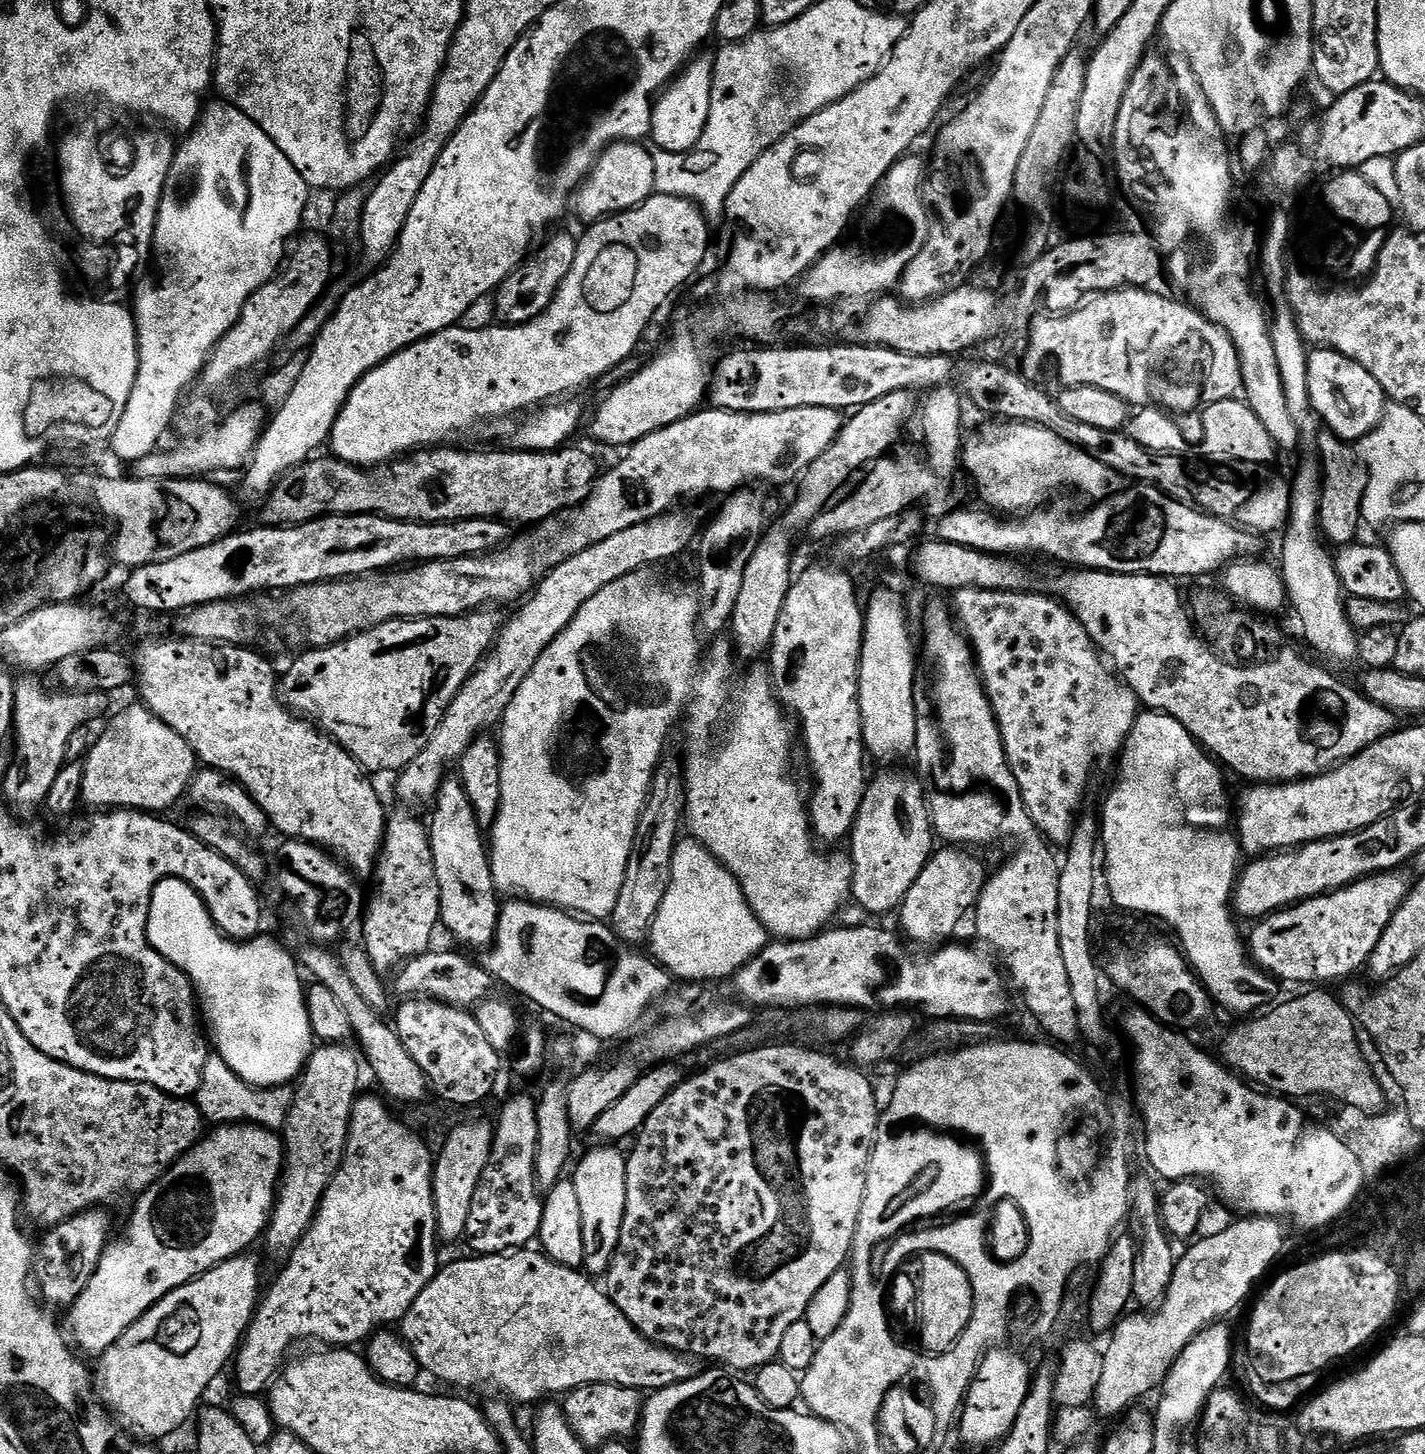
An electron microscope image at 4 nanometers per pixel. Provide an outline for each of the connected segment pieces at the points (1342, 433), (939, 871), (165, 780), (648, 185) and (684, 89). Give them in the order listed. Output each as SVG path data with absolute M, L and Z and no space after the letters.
M1313 347L1308 354L1308 389L1310 390L1310 402L1312 411L1317 417L1324 419L1324 424L1336 435L1335 439L1340 442L1359 442L1364 436L1369 436L1384 416L1386 397L1382 386L1378 386L1378 378L1362 370L1358 362L1346 358L1340 352L1332 348Z
M944 846L933 851L932 857L926 862L926 866L922 870L922 874L918 874L918 878L914 878L914 886L910 886L910 890L906 894L906 898L900 903L898 909L898 917L900 916L900 924L904 927L903 935L909 941L916 941L922 944L932 944L928 946L936 946L949 941L952 931L959 926L964 920L964 915L971 913L976 907L976 899L980 897L980 891L984 889L984 881L986 879L986 871L984 872L984 864L976 856L971 856L971 851L965 850L960 846Z
M136 702L133 708L128 708L125 712L120 712L108 725L104 728L104 733L95 737L95 744L88 749L83 757L84 777L82 778L81 790L83 792L83 803L93 804L93 809L96 810L139 810L149 814L164 814L168 807L179 798L180 795L185 795L186 789L191 785L193 776L198 771L198 761L194 750L190 750L190 746L186 742L186 738L182 738L182 734L178 734L174 730L170 730L170 726L166 726L166 722L162 722L156 717L149 708L144 707L143 703Z
M621 142L600 153L596 165L574 193L574 212L576 208L582 219L595 222L645 204L656 192L656 171L652 152L644 146L640 142Z
M699 56L689 59L653 103L650 140L656 143L659 151L688 152L696 145L698 138L702 138L702 130L710 114L713 57Z

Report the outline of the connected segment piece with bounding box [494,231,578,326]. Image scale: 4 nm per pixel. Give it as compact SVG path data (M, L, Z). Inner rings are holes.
M554 232L547 237L549 240L540 249L537 247L496 289L496 316L501 325L529 324L531 320L538 318L550 306L562 282L570 274L570 266L574 266L576 257L577 237L572 237L568 232Z

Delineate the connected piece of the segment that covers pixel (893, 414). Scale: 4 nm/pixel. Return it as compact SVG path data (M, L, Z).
M909 389L894 390L894 394L886 394L855 409L849 415L852 417L849 420L847 417L841 423L840 433L836 435L834 442L830 442L830 446L826 446L822 455L814 458L814 462L810 462L810 466L799 477L795 485L796 497L793 498L788 513L777 524L775 521L760 537L760 545L756 547L746 566L746 574L742 574L742 590L738 594L738 602L730 621L734 652L739 659L741 656L744 660L756 660L763 652L765 655L771 649L774 626L778 626L782 602L786 602L788 588L794 579L791 536L803 528L805 531L815 516L819 516L841 495L842 489L853 477L863 472L873 460L880 459L893 449L891 447L899 442L900 435L904 432L904 423L911 416L913 419L917 411L918 400L912 396L915 395Z

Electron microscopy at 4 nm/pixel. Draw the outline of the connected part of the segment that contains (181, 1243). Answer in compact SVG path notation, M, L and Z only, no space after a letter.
M225 1123L215 1130L217 1132L213 1136L205 1135L190 1151L184 1153L160 1179L154 1181L146 1191L139 1193L135 1197L136 1209L133 1210L132 1217L128 1220L128 1229L125 1230L124 1236L118 1237L117 1240L115 1237L108 1247L104 1249L102 1258L98 1262L98 1270L94 1270L94 1278L90 1278L86 1290L82 1290L82 1294L76 1299L76 1303L70 1309L73 1336L71 1336L71 1339L81 1353L104 1353L110 1346L114 1346L114 1342L118 1342L118 1338L122 1338L122 1334L132 1323L138 1318L142 1318L142 1314L146 1314L146 1310L150 1310L166 1294L170 1294L178 1286L190 1283L191 1280L195 1280L202 1273L216 1268L222 1262L231 1260L233 1256L247 1253L251 1249L248 1247L255 1240L259 1241L263 1237L268 1226L268 1218L272 1214L272 1206L276 1203L278 1181L281 1179L284 1171L284 1157L286 1153L284 1151L283 1139L275 1131L269 1131L259 1124L252 1123Z

